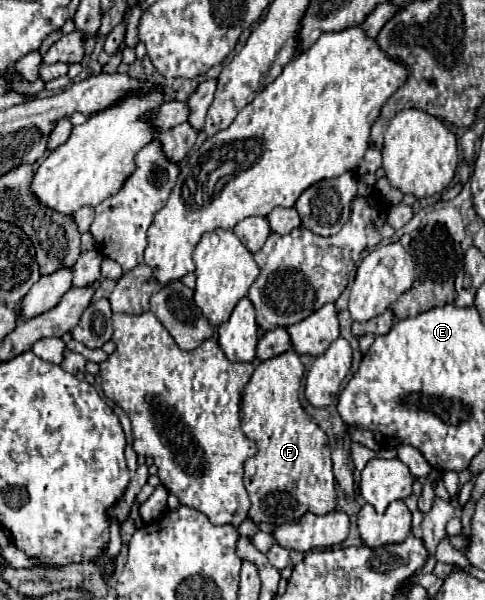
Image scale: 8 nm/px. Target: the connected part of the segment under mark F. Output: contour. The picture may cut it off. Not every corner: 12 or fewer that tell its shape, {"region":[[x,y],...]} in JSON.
{"region":[[296,350],[242,390],[248,518],[336,506],[328,436],[300,404]]}

